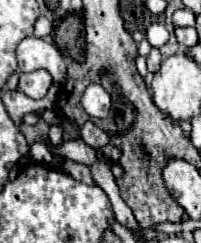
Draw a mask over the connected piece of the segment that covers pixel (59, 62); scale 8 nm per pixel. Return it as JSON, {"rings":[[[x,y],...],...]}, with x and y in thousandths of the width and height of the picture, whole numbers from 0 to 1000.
{"rings":[[[139,148],[90,181],[80,222],[100,296],[229,288],[259,305],[279,354],[328,346],[328,247],[249,165]]]}

